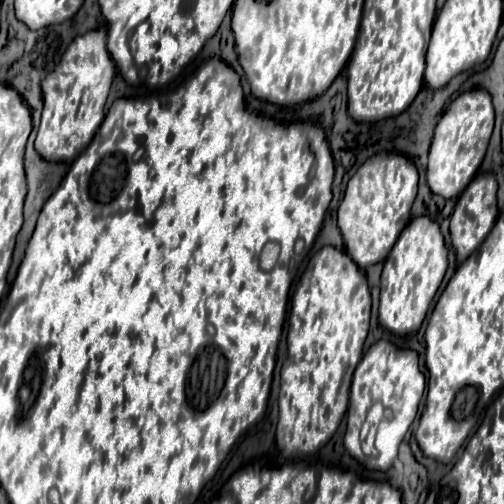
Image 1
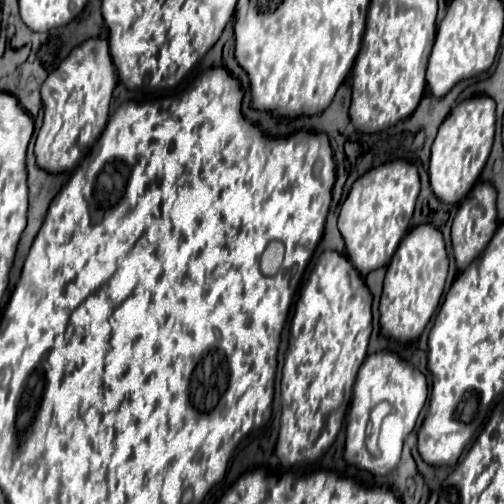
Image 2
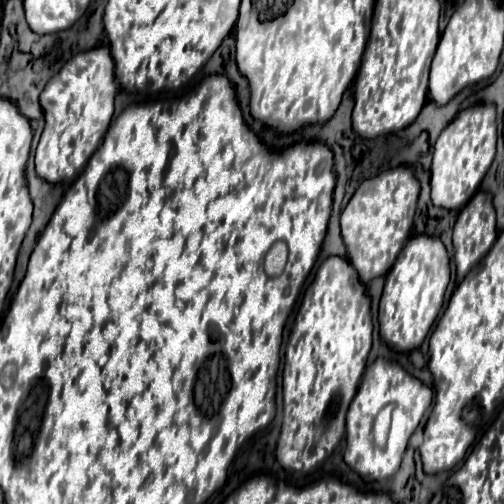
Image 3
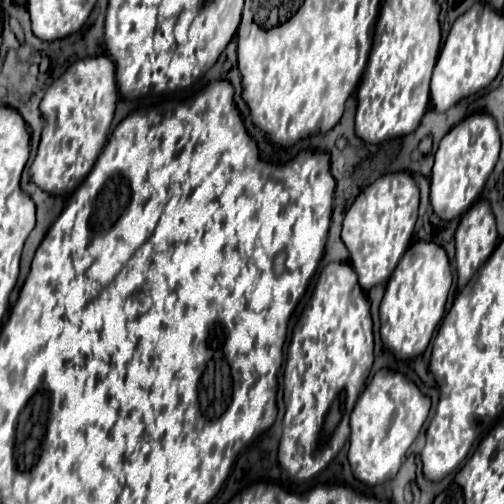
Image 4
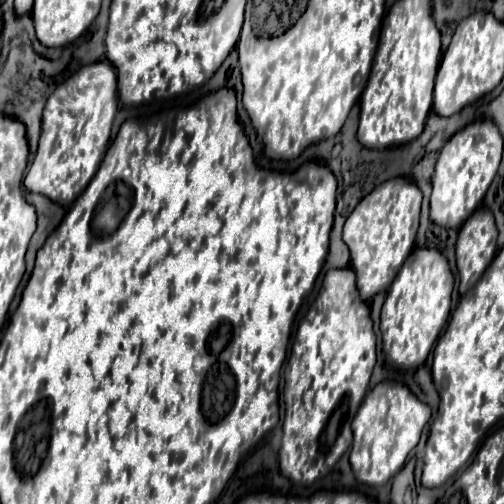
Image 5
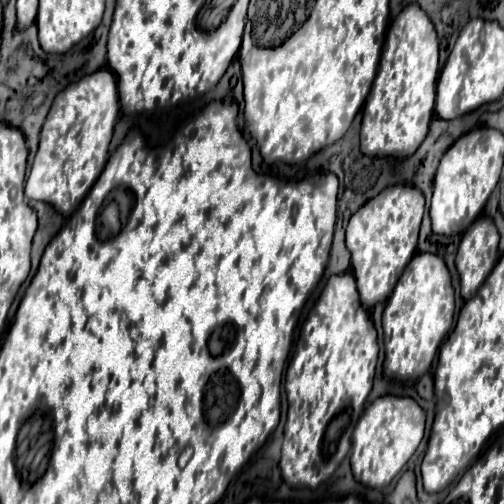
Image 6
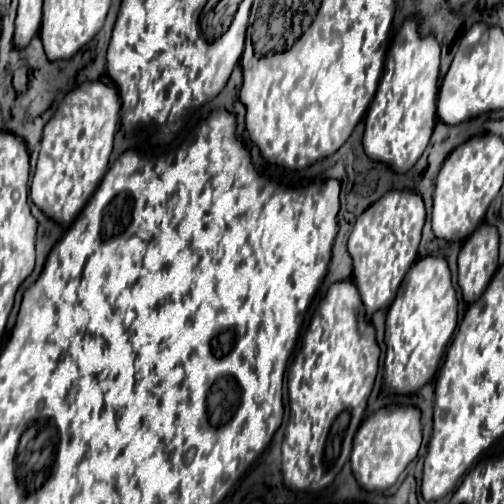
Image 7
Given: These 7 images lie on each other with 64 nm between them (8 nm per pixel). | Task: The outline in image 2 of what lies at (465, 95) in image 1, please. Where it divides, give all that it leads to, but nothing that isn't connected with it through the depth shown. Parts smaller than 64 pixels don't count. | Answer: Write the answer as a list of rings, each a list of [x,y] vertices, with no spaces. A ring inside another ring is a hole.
[[[474,96],[462,100],[456,108],[452,108],[452,112],[438,128],[436,140],[432,144],[428,174],[430,174],[430,188],[442,202],[446,204],[460,202],[478,182],[494,140],[494,122],[496,122],[494,108],[496,104],[490,96]]]

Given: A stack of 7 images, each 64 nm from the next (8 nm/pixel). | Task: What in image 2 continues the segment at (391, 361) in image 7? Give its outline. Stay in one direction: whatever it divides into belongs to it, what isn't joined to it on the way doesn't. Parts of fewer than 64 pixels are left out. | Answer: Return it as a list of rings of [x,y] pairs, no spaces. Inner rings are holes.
[[[420,224],[412,228],[400,242],[390,264],[386,266],[384,290],[380,298],[382,332],[390,338],[396,338],[398,342],[416,340],[438,308],[440,296],[444,292],[446,274],[448,254],[442,240],[442,232],[432,224]]]

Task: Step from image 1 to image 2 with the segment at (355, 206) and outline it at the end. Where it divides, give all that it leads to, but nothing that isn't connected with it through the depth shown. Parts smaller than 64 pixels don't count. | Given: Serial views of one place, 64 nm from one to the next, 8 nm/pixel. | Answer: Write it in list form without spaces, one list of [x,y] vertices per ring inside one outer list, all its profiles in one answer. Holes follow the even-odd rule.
[[[392,160],[370,168],[352,184],[350,194],[340,208],[338,230],[346,242],[346,256],[362,276],[390,262],[394,250],[410,228],[418,192],[418,170],[406,160]]]

